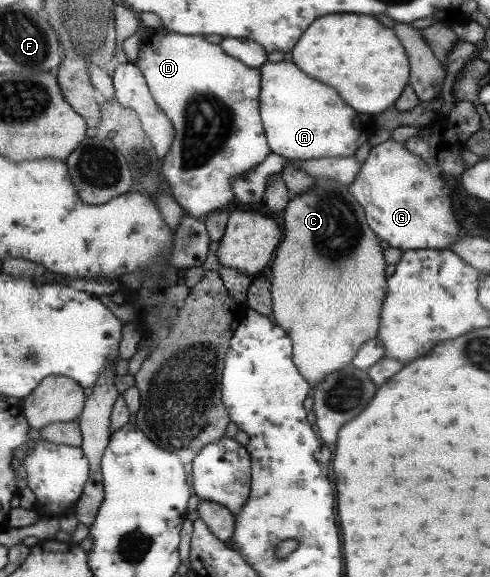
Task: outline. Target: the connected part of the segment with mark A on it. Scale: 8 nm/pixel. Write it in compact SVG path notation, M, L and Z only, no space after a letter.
M267 61L261 70L261 116L270 150L291 161L353 157L375 132L371 114L347 106L339 94L313 80L293 61Z

